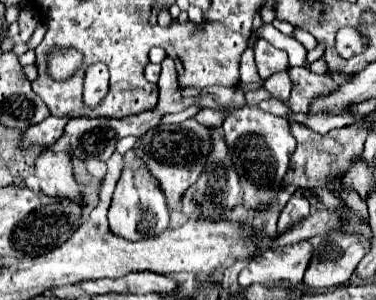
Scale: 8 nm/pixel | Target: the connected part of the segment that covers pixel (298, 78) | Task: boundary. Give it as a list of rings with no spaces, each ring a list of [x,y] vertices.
[[[290,67],[288,75],[292,79],[292,93],[288,99],[288,107],[294,113],[304,113],[306,105],[310,105],[310,99],[316,97],[316,93],[330,93],[334,87],[338,87],[328,75],[314,75],[306,67]]]

